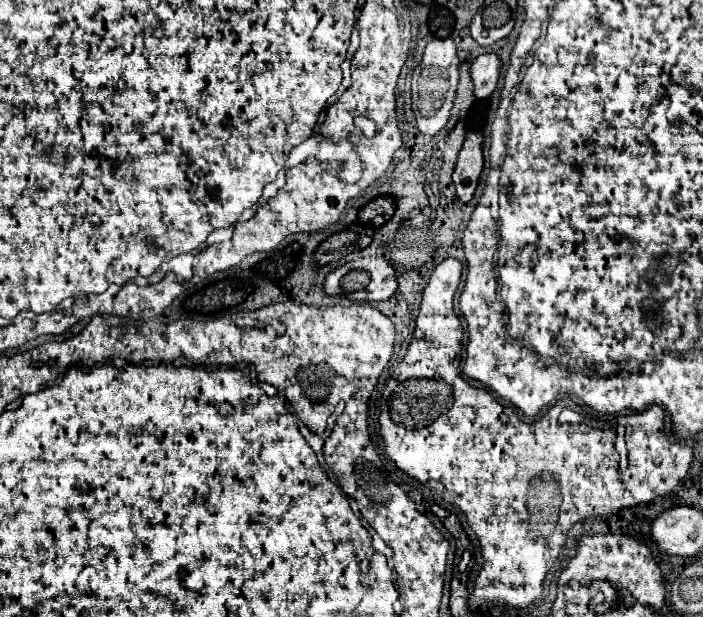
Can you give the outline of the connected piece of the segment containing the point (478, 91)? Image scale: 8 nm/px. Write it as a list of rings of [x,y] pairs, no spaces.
[[[494,53],[480,55],[472,61],[470,77],[474,83],[474,97],[476,99],[486,99],[496,89],[498,73],[500,73],[500,59]]]

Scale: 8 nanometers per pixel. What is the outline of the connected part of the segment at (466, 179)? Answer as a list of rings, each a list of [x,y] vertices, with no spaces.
[[[468,133],[466,141],[460,149],[456,167],[454,167],[454,189],[462,203],[468,203],[474,195],[478,185],[478,177],[482,173],[484,159],[482,159],[482,133]]]

